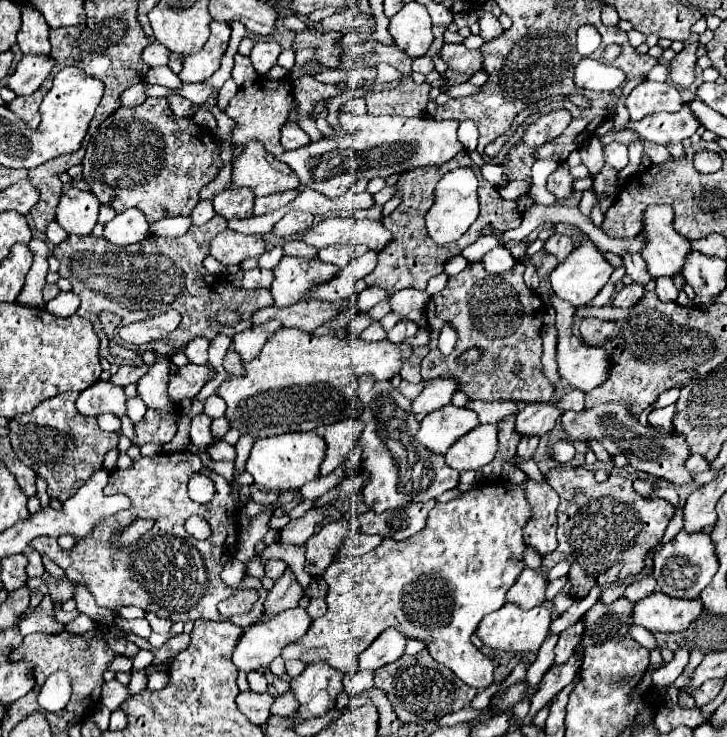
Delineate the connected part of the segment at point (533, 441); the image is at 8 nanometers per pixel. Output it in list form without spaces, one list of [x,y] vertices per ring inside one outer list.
[[[530,436],[523,437],[520,440],[520,445],[518,445],[518,455],[520,455],[521,459],[528,460],[532,458],[537,449],[539,439],[538,436]]]

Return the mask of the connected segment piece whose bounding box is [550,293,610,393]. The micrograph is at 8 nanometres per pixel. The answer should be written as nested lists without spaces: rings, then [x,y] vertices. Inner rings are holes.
[[[554,293],[550,295],[550,305],[556,309],[556,327],[558,327],[556,361],[558,361],[558,373],[572,387],[588,393],[594,387],[602,385],[606,381],[606,377],[610,377],[610,355],[604,349],[598,349],[598,347],[592,347],[592,345],[584,345],[582,339],[574,337],[574,333],[572,333],[572,315],[576,311],[574,305],[568,305],[568,301],[558,299]]]

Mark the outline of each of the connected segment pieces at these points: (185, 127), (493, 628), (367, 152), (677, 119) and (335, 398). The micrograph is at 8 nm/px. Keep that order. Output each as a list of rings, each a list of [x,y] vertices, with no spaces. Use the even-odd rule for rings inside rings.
[[[148,97],[142,105],[118,109],[114,115],[102,121],[86,149],[82,175],[100,203],[112,205],[116,213],[122,213],[128,207],[138,207],[146,215],[146,221],[152,223],[162,217],[188,215],[200,199],[200,189],[216,179],[222,165],[220,143],[212,131],[206,133],[206,129],[198,129],[192,119],[176,117],[166,97]]]
[[[506,603],[502,609],[486,615],[478,629],[476,635],[482,639],[484,645],[492,647],[492,649],[500,649],[500,651],[510,651],[510,653],[528,653],[528,651],[538,651],[540,645],[544,643],[548,629],[550,629],[550,609],[540,605],[540,607],[532,607],[532,609],[520,609],[514,603]]]
[[[340,113],[339,126],[346,131],[340,139],[310,141],[300,149],[284,151],[282,157],[276,157],[298,175],[304,187],[310,187],[326,197],[344,195],[348,191],[348,183],[352,185],[358,179],[390,177],[394,173],[404,173],[424,165],[442,165],[464,149],[456,137],[458,121]]]
[[[682,105],[682,109],[676,113],[654,113],[650,117],[644,117],[642,121],[628,121],[622,129],[638,133],[644,141],[666,145],[670,141],[692,137],[698,127],[700,123],[694,117],[690,105]]]
[[[280,329],[270,341],[262,347],[260,355],[250,363],[242,363],[246,369],[244,377],[230,377],[218,389],[216,395],[226,401],[226,417],[230,425],[240,433],[260,437],[272,437],[292,431],[314,431],[318,425],[326,427],[344,417],[360,415],[360,399],[358,399],[358,379],[362,375],[372,377],[372,381],[390,381],[402,369],[402,343],[384,341],[364,341],[354,336],[332,337],[332,335],[314,335],[300,329]]]

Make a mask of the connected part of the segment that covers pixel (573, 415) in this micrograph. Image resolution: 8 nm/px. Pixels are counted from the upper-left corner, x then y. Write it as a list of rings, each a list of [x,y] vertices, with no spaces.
[[[626,401],[618,403],[606,403],[606,405],[594,405],[594,409],[584,411],[564,411],[562,415],[562,427],[568,433],[572,441],[588,441],[596,439],[600,441],[610,455],[626,455],[628,463],[636,471],[644,471],[652,477],[670,481],[674,485],[686,485],[686,483],[698,483],[696,475],[700,473],[688,473],[684,463],[690,457],[690,447],[674,429],[670,433],[658,433],[658,429],[650,429],[650,425],[642,425],[640,421],[634,421],[630,413],[630,405]]]

